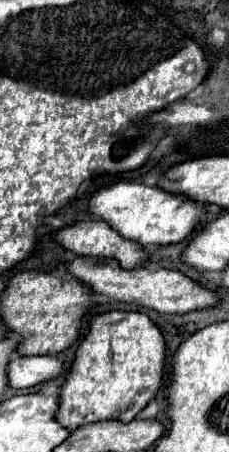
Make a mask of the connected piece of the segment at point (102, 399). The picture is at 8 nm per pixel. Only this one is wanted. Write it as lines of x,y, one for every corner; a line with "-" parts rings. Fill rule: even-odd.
126,311
96,315
64,379
56,419
70,431
104,419
128,423
164,389
164,379
166,339
148,315

